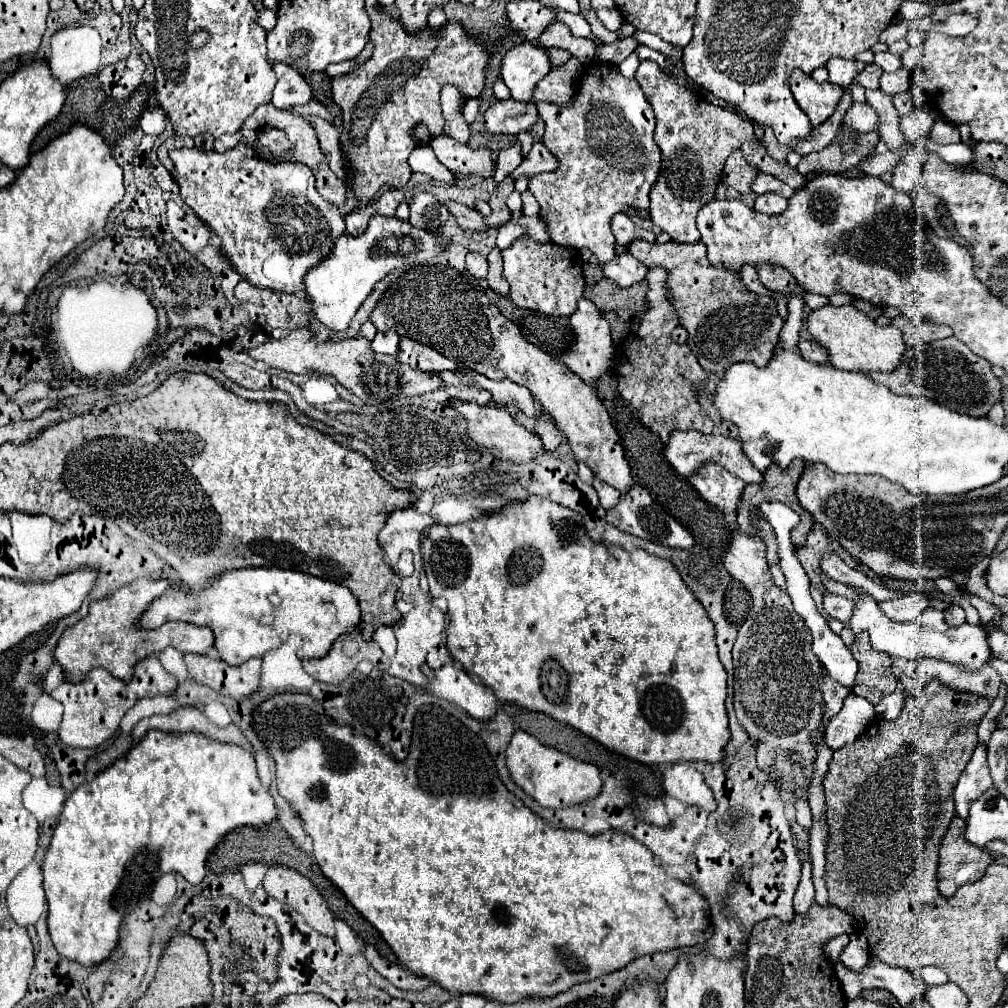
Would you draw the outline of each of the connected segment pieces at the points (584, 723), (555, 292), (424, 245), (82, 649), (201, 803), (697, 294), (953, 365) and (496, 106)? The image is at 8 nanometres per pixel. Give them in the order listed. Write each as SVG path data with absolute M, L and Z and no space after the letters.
M530 496L526 502L512 502L502 508L502 512L494 512L490 516L482 516L464 524L442 526L434 524L428 528L428 534L422 540L422 558L424 572L428 576L430 594L444 598L448 602L448 650L450 656L462 664L462 668L478 678L494 690L496 698L504 702L520 704L520 708L542 712L552 716L554 720L568 724L596 742L604 744L608 750L624 754L626 758L644 762L644 764L676 764L686 760L704 760L704 762L720 762L724 756L724 748L730 742L728 714L726 714L726 670L718 658L716 646L716 630L712 620L708 618L702 604L694 598L688 586L682 582L680 574L672 566L672 562L652 556L644 550L624 550L614 544L598 544L588 538L582 518L560 504L554 504L540 496Z
M524 236L516 240L504 256L504 276L510 282L510 298L514 306L536 310L548 316L572 316L578 300L584 292L584 276L582 276L582 256L578 250L558 246L554 242L538 244Z
M374 216L364 234L342 234L334 242L330 256L326 256L326 260L320 260L318 264L314 264L314 268L310 268L310 272L306 272L304 284L310 312L326 328L344 332L360 304L372 292L374 284L380 282L390 270L406 264L422 264L428 258L434 258L438 252L440 246L436 246L436 238L432 234L412 228L408 222L402 222L398 218Z
M140 578L134 580L130 586L114 592L110 598L92 602L88 616L78 624L74 624L72 628L68 628L54 650L54 658L64 668L64 672L68 672L70 682L82 682L92 668L104 668L114 678L128 682L134 674L134 664L138 664L146 656L162 652L164 648L168 648L168 644L174 646L178 652L208 654L214 648L214 634L210 632L210 628L186 622L166 622L162 628L154 630L144 630L136 626L136 620L146 612L150 602L160 598L170 586L172 588L180 586L182 590L186 590L186 586L182 586L180 582L170 584L168 580Z
M150 730L126 756L66 798L42 862L48 928L58 954L82 966L100 964L116 948L118 928L126 912L150 894L158 876L176 872L188 876L190 884L200 884L206 876L208 856L226 834L242 826L260 828L274 818L276 804L258 778L252 752L212 740L200 732L166 734Z
M634 238L628 244L628 252L648 268L660 266L668 272L666 294L672 296L680 326L688 330L686 344L706 372L724 374L726 368L736 362L750 362L758 368L764 368L770 362L784 324L772 296L754 294L744 286L740 276L734 276L734 272L714 268L706 258L706 246L702 242L650 244L642 238Z
M954 336L936 340L930 344L906 348L902 362L896 370L884 372L870 372L870 376L878 384L886 384L894 394L906 396L928 396L942 406L948 406L956 412L970 414L970 416L986 416L988 410L1002 398L1002 384L992 374L990 364L980 356L972 354L960 340Z
M496 100L486 112L486 128L492 134L516 136L522 130L530 130L540 119L533 102L522 103L516 100Z

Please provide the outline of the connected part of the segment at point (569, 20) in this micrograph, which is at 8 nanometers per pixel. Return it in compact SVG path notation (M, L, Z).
M558 8L554 12L558 12L558 20L564 22L572 30L574 36L582 36L582 38L588 38L590 36L590 24L582 16L576 16L576 14L558 10Z

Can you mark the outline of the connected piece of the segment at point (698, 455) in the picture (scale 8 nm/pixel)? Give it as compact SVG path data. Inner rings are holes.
M672 432L670 442L666 446L666 458L668 462L678 470L678 474L682 476L690 476L692 472L696 472L702 464L714 460L718 464L722 464L728 472L732 472L734 476L738 476L740 480L744 480L746 484L760 484L762 482L762 472L758 472L754 468L754 464L750 464L748 456L742 452L742 444L738 438L730 438L730 436L722 436L722 434L700 434L700 432Z

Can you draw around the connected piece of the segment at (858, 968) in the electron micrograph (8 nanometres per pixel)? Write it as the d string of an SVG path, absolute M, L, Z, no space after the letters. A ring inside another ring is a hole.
M860 932L850 934L850 944L842 952L842 964L854 972L862 972L868 964L868 940Z

